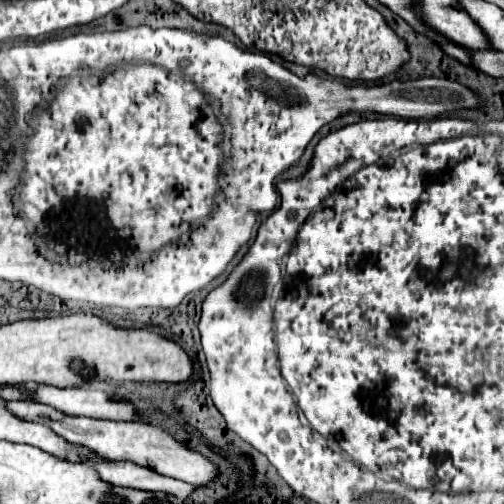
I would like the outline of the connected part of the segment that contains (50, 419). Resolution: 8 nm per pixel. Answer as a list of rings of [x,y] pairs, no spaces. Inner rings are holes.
[[[7,402],[7,406],[15,414],[23,416],[25,420],[45,424],[59,436],[65,436],[67,440],[71,440],[73,444],[83,444],[109,460],[133,462],[137,466],[151,468],[163,476],[171,476],[195,486],[207,486],[219,474],[217,466],[207,456],[187,448],[183,442],[175,440],[165,428],[159,428],[159,426],[139,424],[139,422],[113,422],[113,420],[99,420],[99,418],[87,418],[87,416],[69,416],[65,412],[59,412],[39,402]]]

